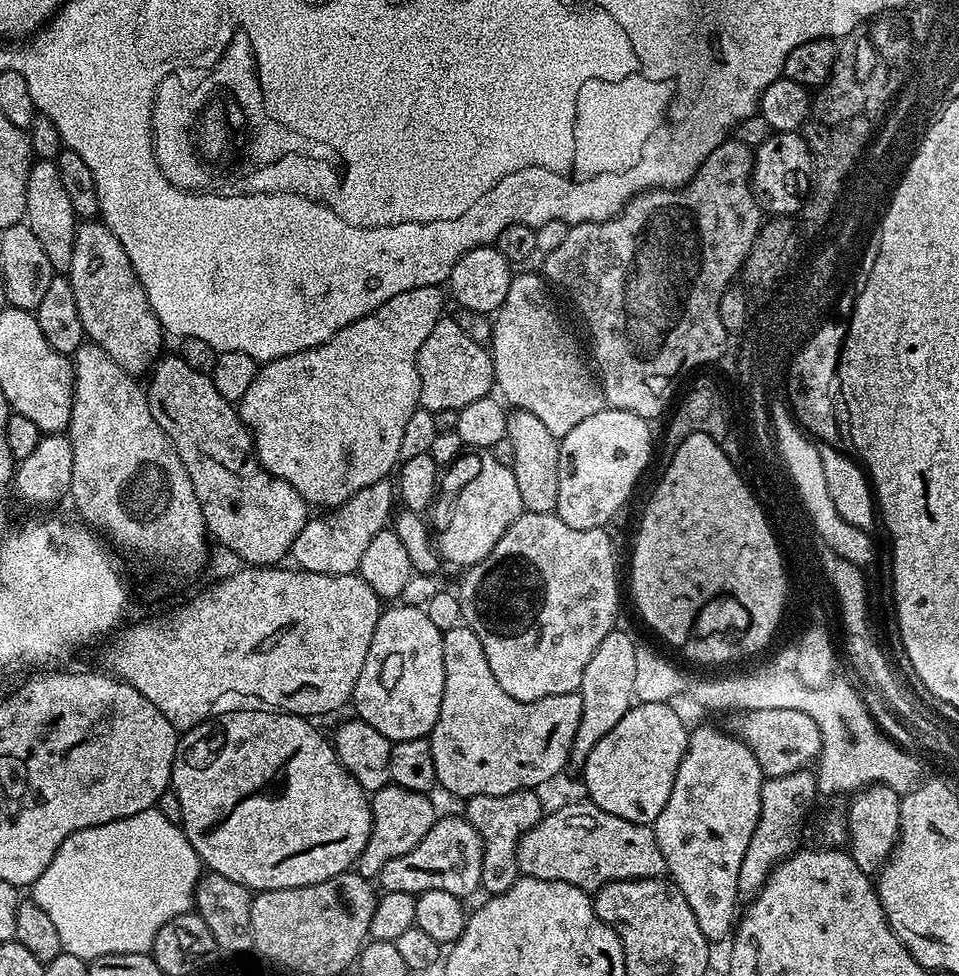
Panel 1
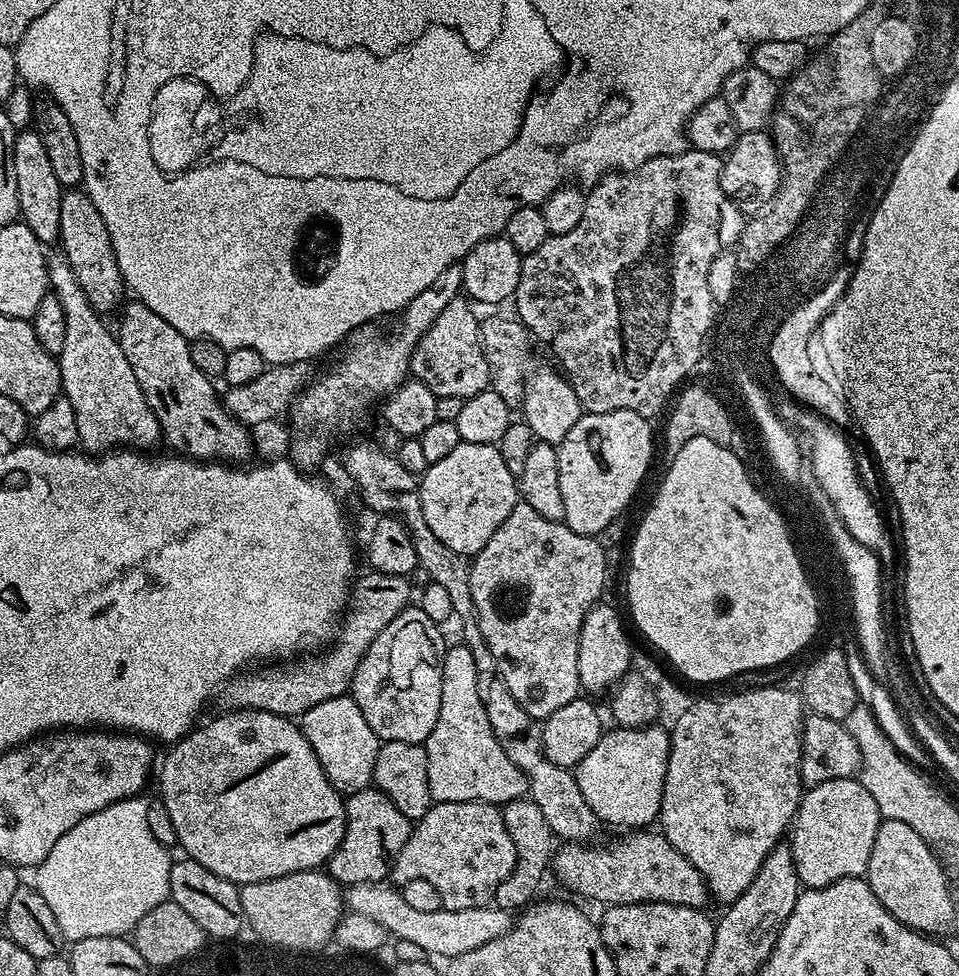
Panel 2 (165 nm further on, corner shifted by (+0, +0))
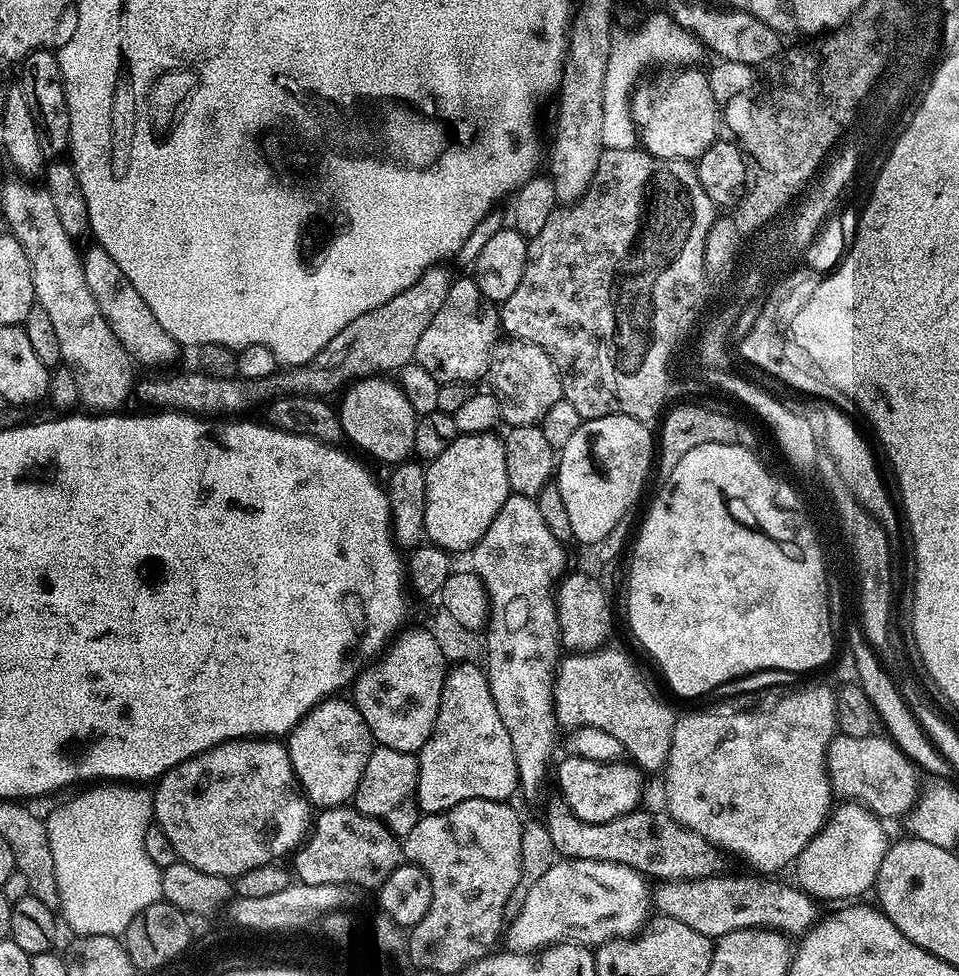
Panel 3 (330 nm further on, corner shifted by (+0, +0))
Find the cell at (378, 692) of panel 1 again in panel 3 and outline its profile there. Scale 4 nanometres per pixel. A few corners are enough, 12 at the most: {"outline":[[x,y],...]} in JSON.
{"outline":[[403,631],[350,696],[379,747],[416,754],[446,661]]}

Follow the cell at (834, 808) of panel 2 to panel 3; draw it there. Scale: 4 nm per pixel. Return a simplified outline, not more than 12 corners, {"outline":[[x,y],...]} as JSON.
{"outline":[[833,809],[794,861],[813,899],[859,899],[888,850],[883,821]]}

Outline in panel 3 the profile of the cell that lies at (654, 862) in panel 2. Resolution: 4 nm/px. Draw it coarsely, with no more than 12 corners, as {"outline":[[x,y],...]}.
{"outline":[[780,878],[669,880],[661,917],[719,938],[769,928],[803,937],[817,901]]}

